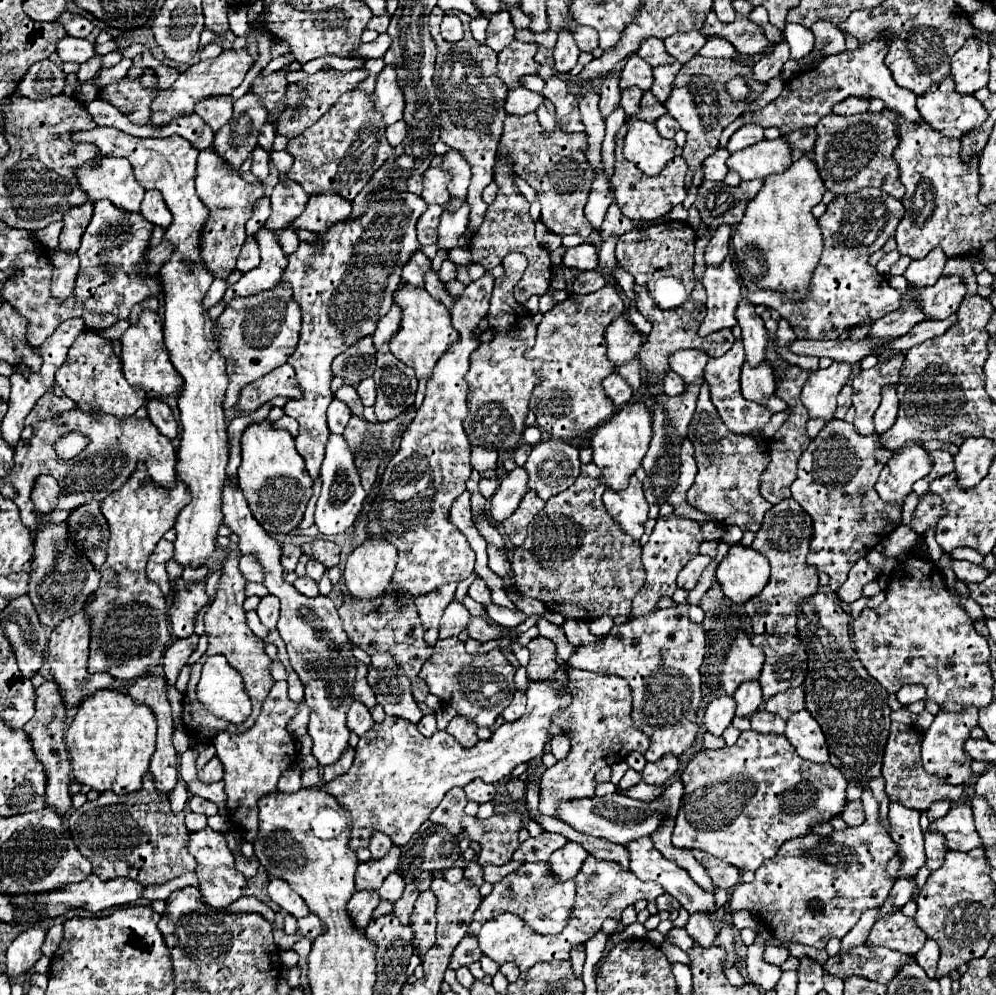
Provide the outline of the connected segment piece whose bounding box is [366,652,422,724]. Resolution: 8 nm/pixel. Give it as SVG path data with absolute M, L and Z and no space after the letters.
M372 654L366 680L386 714L406 718L414 724L420 722L422 710L410 692L410 680L392 654Z

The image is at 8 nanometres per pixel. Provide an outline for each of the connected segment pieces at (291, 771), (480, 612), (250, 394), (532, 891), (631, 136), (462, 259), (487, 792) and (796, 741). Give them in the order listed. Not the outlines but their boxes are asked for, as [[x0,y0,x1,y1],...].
[[278,766,302,792],[464,596,492,622],[236,364,302,410],[450,862,576,970],[624,116,676,176],[448,248,470,265],[464,780,496,804],[784,710,828,764]]

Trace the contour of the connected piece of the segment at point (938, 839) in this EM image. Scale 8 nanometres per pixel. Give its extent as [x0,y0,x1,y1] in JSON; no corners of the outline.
[924,832,946,872]

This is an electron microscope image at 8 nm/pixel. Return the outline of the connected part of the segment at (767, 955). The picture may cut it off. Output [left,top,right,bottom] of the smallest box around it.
[764,946,788,966]

